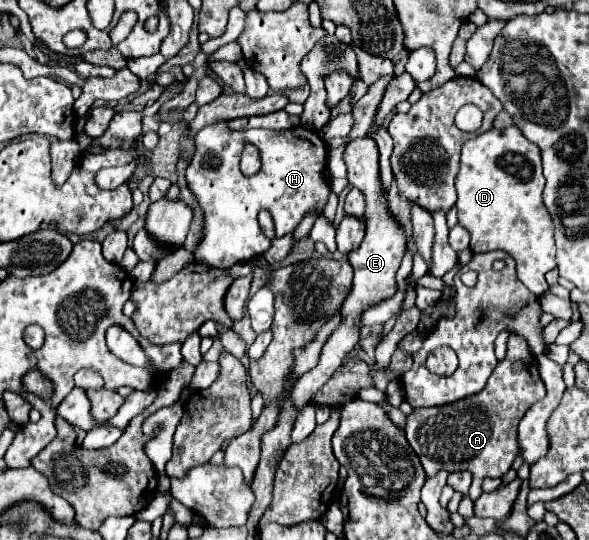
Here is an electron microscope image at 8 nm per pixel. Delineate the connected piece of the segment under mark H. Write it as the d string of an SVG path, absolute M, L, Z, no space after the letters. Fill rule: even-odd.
M219 120L215 124L203 126L197 136L197 152L191 164L185 170L187 186L197 198L197 204L203 210L203 230L201 230L201 242L197 250L193 252L197 262L203 262L207 266L219 266L219 268L229 268L237 262L251 262L259 258L269 246L269 238L261 232L257 214L259 210L269 210L275 222L275 238L281 238L285 234L291 234L297 224L307 216L307 214L323 214L323 208L327 204L331 186L327 180L327 144L323 136L317 130L297 126L289 130L247 130L247 132L237 132L227 126L227 120ZM245 142L255 144L261 150L261 170L255 176L243 176L239 170L239 160Z

